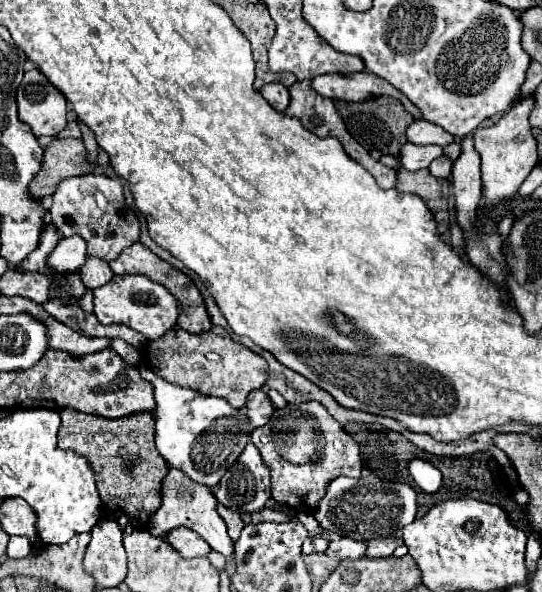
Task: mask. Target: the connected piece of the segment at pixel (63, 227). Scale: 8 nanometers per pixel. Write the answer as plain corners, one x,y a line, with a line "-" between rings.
90,173
64,179
52,195
50,217
54,227
64,237
84,237
88,243
88,255
96,255
104,261
116,259
122,249
130,247
140,237
140,223
130,207
126,207
124,203
120,179
110,179
106,175

